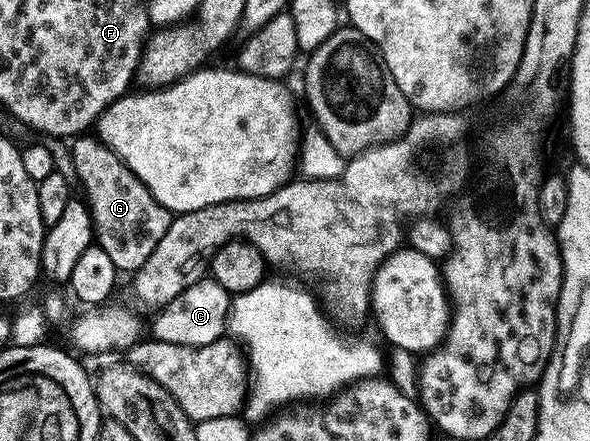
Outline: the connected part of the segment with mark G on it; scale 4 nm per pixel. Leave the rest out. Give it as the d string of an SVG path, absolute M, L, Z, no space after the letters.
M90 132L83 133L73 139L69 149L75 164L77 185L82 185L86 193L84 201L90 207L96 245L108 252L118 271L137 272L144 260L152 256L164 232L168 232L171 211L155 200L150 189L100 137Z

